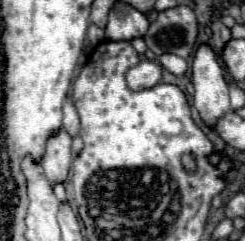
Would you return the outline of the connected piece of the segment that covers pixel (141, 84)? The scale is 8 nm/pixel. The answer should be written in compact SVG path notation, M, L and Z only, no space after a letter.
M140 61L136 67L132 67L126 75L126 81L128 81L128 87L134 89L134 91L140 91L140 89L148 89L148 87L154 87L158 81L162 79L162 65L160 63L154 63L154 61Z

